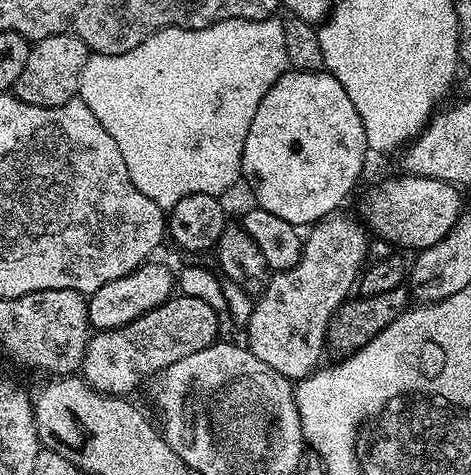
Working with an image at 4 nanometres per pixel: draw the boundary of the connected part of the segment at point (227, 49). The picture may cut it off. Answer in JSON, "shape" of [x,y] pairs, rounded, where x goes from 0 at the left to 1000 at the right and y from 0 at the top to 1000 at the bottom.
{"shape":[[[497,38],[425,63],[361,55],[274,109],[187,120],[163,204],[206,244],[223,278],[248,295],[257,337],[265,337],[274,379],[282,379],[291,404],[308,404],[346,444],[363,444],[393,413],[473,413],[499,381],[510,381],[520,286],[529,286],[529,261],[546,244],[546,219],[563,211],[563,194],[614,145],[601,46],[588,40]]]}

